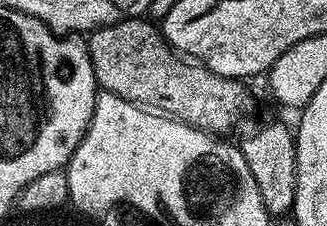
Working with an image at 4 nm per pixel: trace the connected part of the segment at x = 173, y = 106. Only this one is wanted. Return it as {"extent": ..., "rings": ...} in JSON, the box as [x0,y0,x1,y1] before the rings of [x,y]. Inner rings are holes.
{"extent":[85,17,251,136],"rings":[[[143,17],[123,19],[119,23],[110,23],[104,27],[98,27],[86,36],[85,42],[89,49],[89,57],[93,61],[93,73],[96,84],[103,91],[113,93],[130,103],[138,103],[152,111],[170,115],[173,119],[180,119],[182,123],[188,123],[210,135],[226,136],[226,131],[235,127],[239,119],[239,110],[243,103],[251,99],[247,92],[248,84],[237,79],[226,79],[217,73],[213,73],[202,63],[188,61],[178,54],[175,48],[167,44],[163,38],[162,30],[154,22]]]}

